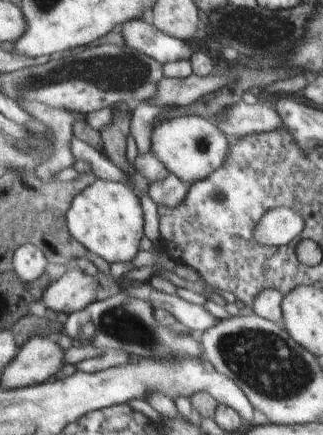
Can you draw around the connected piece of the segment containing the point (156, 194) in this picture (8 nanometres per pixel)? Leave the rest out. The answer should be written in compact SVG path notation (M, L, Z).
M169 173L166 179L150 183L146 195L150 196L159 210L168 208L176 210L189 193L188 187L188 184Z

